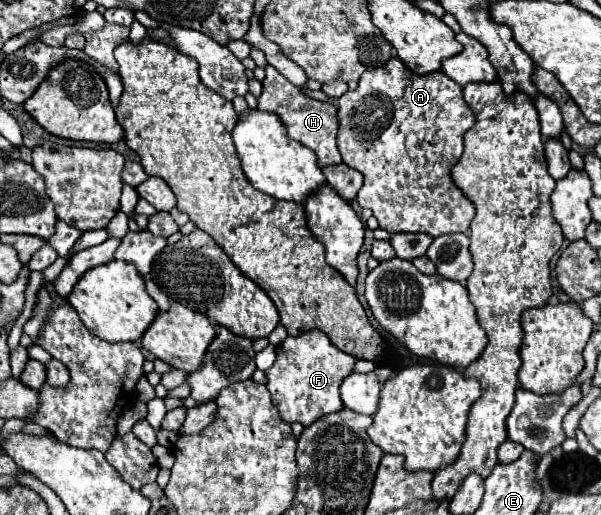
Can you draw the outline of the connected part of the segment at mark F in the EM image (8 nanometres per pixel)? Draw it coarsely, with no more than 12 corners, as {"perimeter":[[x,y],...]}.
{"perimeter":[[319,330],[289,336],[265,372],[287,424],[343,408],[355,358]]}

